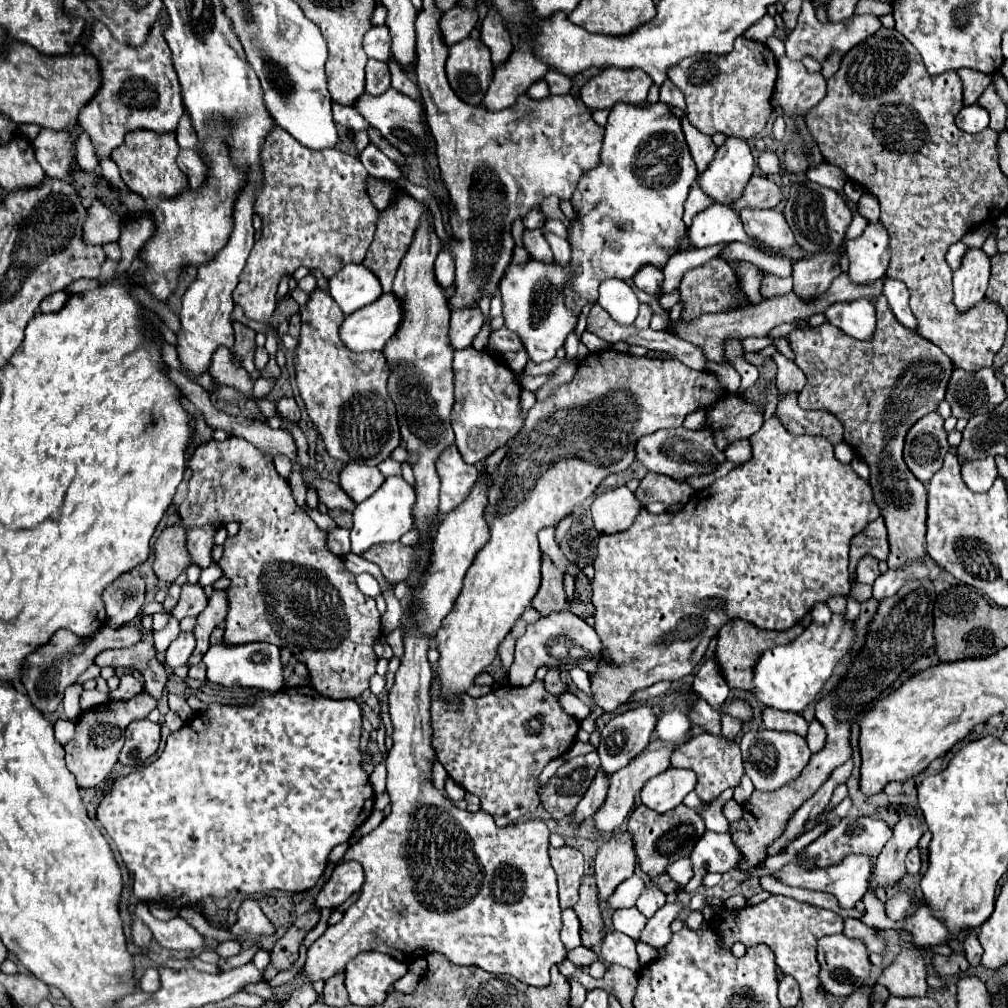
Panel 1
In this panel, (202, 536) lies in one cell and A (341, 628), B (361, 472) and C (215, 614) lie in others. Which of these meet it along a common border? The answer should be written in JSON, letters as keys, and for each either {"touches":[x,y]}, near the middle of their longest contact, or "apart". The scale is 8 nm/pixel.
{"A":{"touches":[204,523]},"B":"apart","C":"apart"}

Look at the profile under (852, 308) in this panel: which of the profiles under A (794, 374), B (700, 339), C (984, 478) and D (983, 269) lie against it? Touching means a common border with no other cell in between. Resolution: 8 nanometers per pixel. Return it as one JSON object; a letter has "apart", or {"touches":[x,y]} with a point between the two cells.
{"A":"apart","B":{"touches":[847,301]},"C":"apart","D":"apart"}

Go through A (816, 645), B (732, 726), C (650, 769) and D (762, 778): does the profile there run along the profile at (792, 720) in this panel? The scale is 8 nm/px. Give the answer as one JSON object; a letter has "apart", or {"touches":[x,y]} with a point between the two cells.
{"A":{"touches":[783,710]},"B":"apart","C":"apart","D":{"touches":[781,731]}}

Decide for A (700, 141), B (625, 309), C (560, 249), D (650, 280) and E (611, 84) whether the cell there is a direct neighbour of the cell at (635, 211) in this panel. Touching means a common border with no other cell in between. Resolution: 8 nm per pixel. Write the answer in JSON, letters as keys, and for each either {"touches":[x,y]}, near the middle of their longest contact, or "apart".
{"A":{"touches":[688,147]},"B":{"touches":[604,280]},"C":{"touches":[570,250]},"D":{"touches":[646,265]},"E":{"touches":[622,101]}}

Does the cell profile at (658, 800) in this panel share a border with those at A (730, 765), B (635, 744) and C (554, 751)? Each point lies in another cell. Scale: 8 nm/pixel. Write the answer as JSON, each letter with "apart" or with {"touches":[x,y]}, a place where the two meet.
{"A":{"touches":[691,770]},"B":"apart","C":"apart"}

